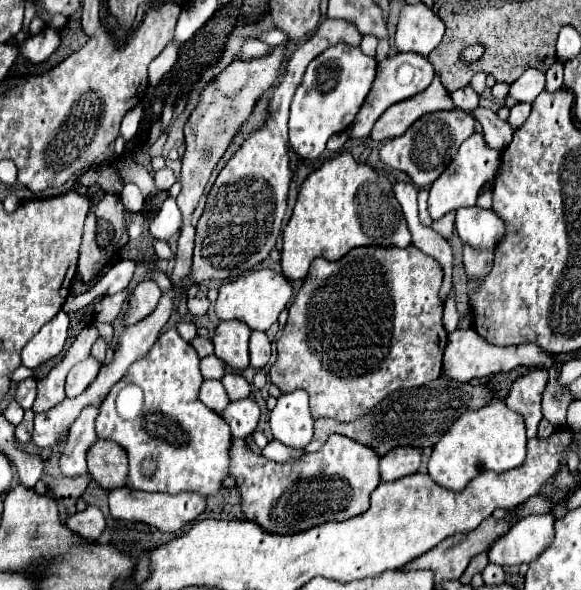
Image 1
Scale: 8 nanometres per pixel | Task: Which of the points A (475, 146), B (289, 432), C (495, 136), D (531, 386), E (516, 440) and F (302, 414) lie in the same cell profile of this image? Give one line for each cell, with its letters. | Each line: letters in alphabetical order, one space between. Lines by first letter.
A
B F
C
D
E

